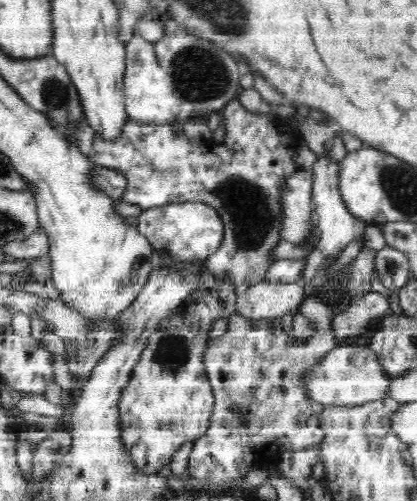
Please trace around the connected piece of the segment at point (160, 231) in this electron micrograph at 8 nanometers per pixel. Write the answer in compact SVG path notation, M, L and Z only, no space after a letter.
M179 201L155 205L138 214L137 231L148 238L154 249L162 249L170 257L206 259L223 242L225 227L218 210L200 201Z

